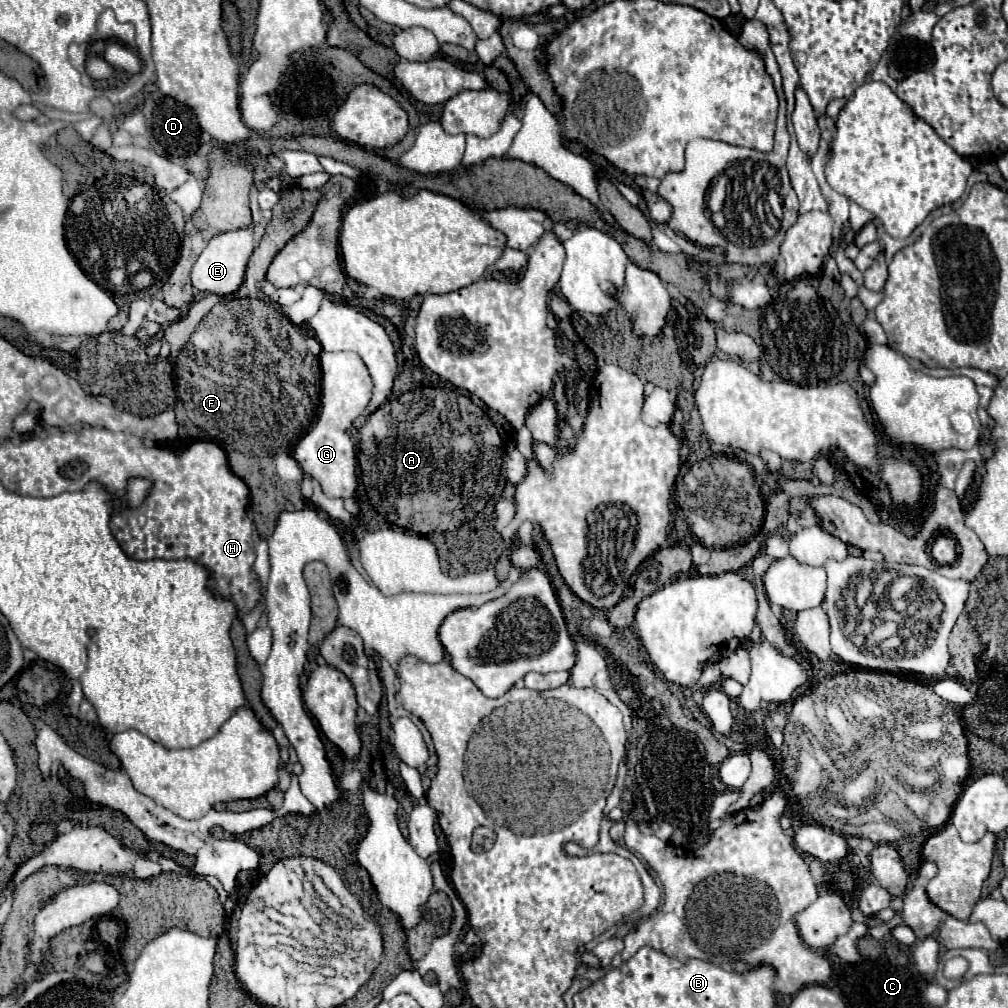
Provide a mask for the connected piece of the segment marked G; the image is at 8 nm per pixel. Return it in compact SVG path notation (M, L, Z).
M321 352L321 414L317 424L297 444L293 456L305 474L319 480L323 492L329 498L349 498L357 488L355 474L355 444L351 440L353 420L363 414L371 400L373 382L365 362L355 352Z

